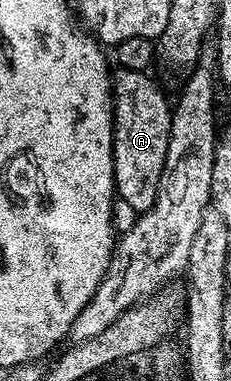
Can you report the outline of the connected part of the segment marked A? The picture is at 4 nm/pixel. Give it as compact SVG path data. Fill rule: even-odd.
M116 69L111 93L115 111L115 188L118 197L135 212L153 208L159 195L159 185L169 152L171 139L172 103L167 103L163 90L151 79L150 73L141 70Z

